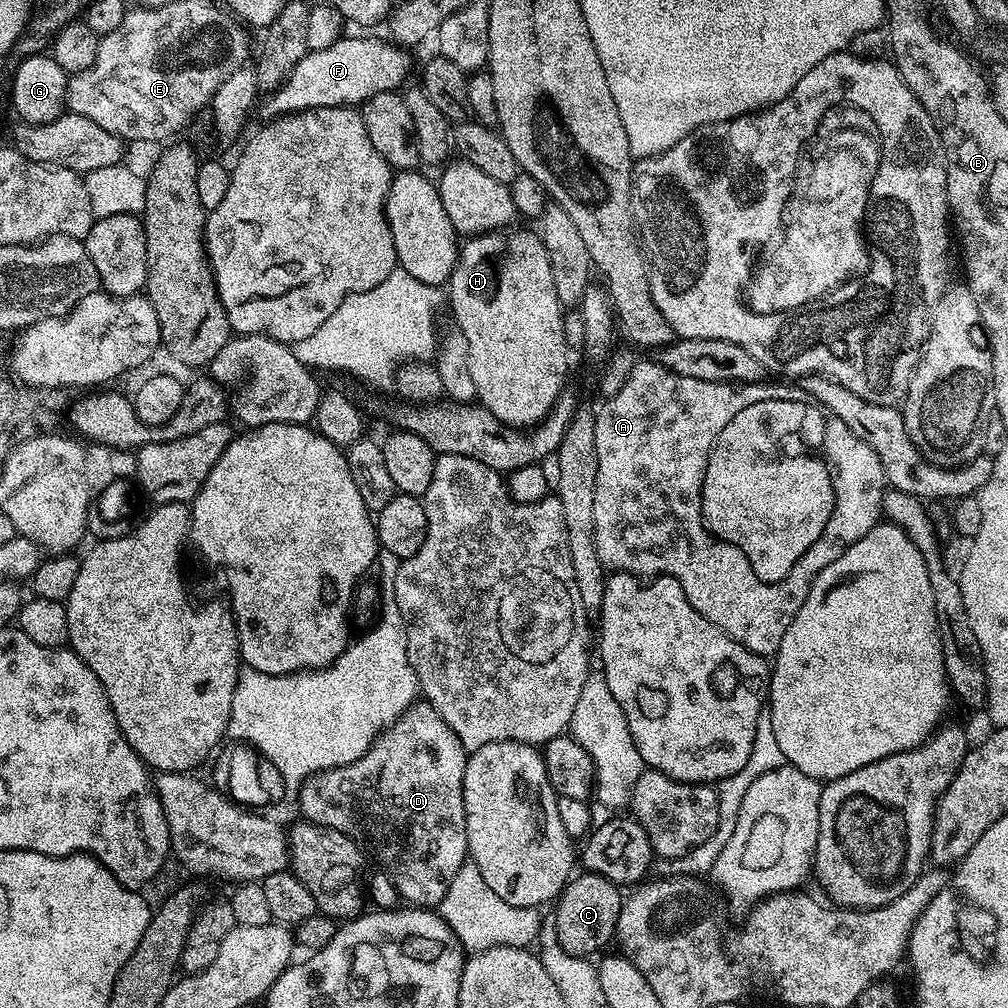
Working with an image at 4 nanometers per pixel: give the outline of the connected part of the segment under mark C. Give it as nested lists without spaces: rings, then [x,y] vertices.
[[[582,872],[575,875],[563,889],[554,906],[556,912],[557,942],[566,952],[581,956],[592,956],[608,940],[613,939],[617,918],[623,904],[623,893],[616,885],[601,875]]]

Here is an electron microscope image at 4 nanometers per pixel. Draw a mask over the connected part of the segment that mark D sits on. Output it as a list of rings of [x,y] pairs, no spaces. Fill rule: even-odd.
[[[417,702],[409,706],[392,723],[392,727],[385,728],[381,732],[380,737],[372,743],[370,750],[366,750],[366,754],[362,758],[341,768],[330,768],[326,772],[318,772],[305,780],[298,789],[301,812],[299,815],[312,824],[321,824],[324,828],[333,828],[342,834],[351,836],[361,845],[372,844],[377,858],[380,859],[379,867],[387,872],[388,877],[394,882],[401,901],[408,906],[431,909],[433,906],[439,906],[442,898],[446,898],[446,890],[450,890],[450,882],[454,882],[454,874],[458,874],[460,867],[469,859],[468,843],[466,842],[466,814],[464,813],[464,775],[468,758],[469,753],[462,746],[458,734],[454,734],[454,730],[450,730],[450,726],[446,726],[446,722],[438,714],[438,710],[434,710],[434,706],[427,702]]]

